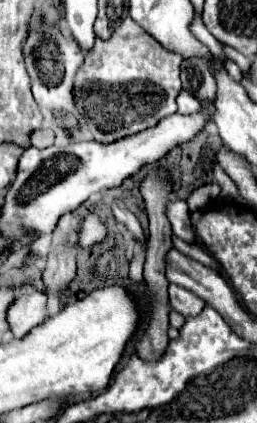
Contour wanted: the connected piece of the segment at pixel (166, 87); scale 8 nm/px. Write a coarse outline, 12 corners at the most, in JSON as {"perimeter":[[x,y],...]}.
{"perimeter":[[133,18],[75,74],[85,132],[115,142],[177,112],[181,56]]}

